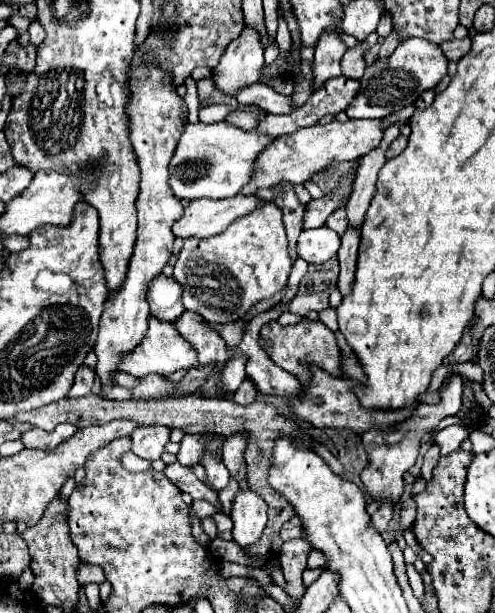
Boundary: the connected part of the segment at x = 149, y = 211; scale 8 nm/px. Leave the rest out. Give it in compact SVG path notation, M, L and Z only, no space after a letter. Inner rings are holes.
M147 56L143 62L133 58L129 70L129 90L131 100L127 106L129 122L131 122L131 144L137 154L137 162L141 168L141 192L137 198L139 226L137 226L137 242L133 248L133 256L129 260L127 276L119 290L111 292L105 310L99 322L99 336L95 342L97 354L97 376L103 384L111 384L111 374L117 370L117 362L123 352L135 348L141 342L147 330L149 304L147 304L147 286L149 282L161 274L167 266L167 260L173 250L173 222L183 214L181 200L169 188L169 160L179 142L179 134L183 130L185 120L181 120L183 98L177 96L175 88L171 88L171 76L159 70L153 64L153 58ZM137 66L137 68L133 68Z

